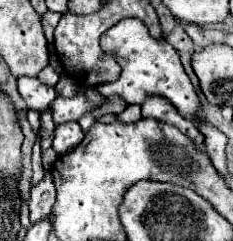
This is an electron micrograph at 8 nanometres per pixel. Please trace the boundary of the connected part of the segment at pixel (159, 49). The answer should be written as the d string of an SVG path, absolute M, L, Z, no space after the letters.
M124 18L122 22L118 22L108 32L102 34L100 46L102 46L104 52L114 52L114 56L124 60L124 62L118 62L122 66L120 78L116 82L106 84L106 86L98 86L98 90L104 96L120 94L128 104L132 104L132 102L140 104L140 102L144 102L146 96L160 94L160 96L168 98L184 118L190 118L190 120L204 118L202 112L200 112L198 94L194 92L194 86L192 86L188 74L184 72L178 50L172 48L166 42L166 38L160 38L160 40L152 38L150 32L146 30L146 26L140 20Z

